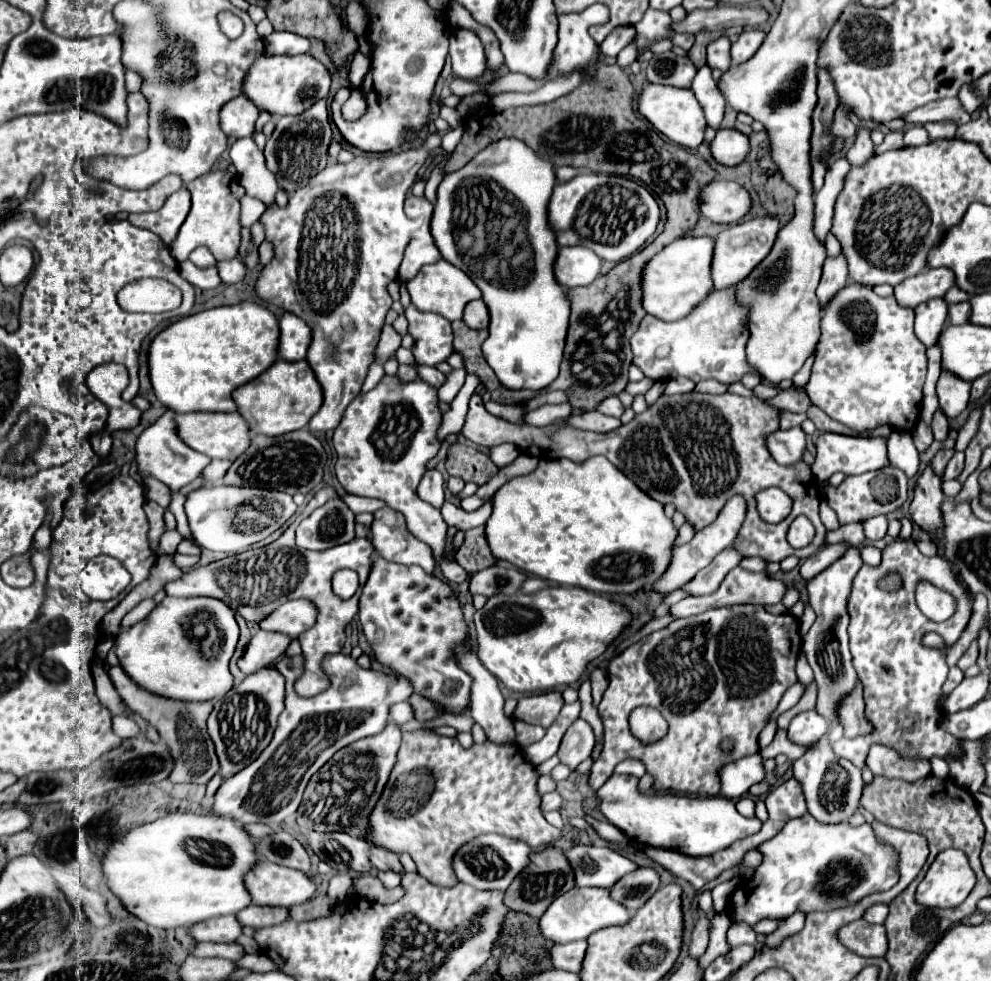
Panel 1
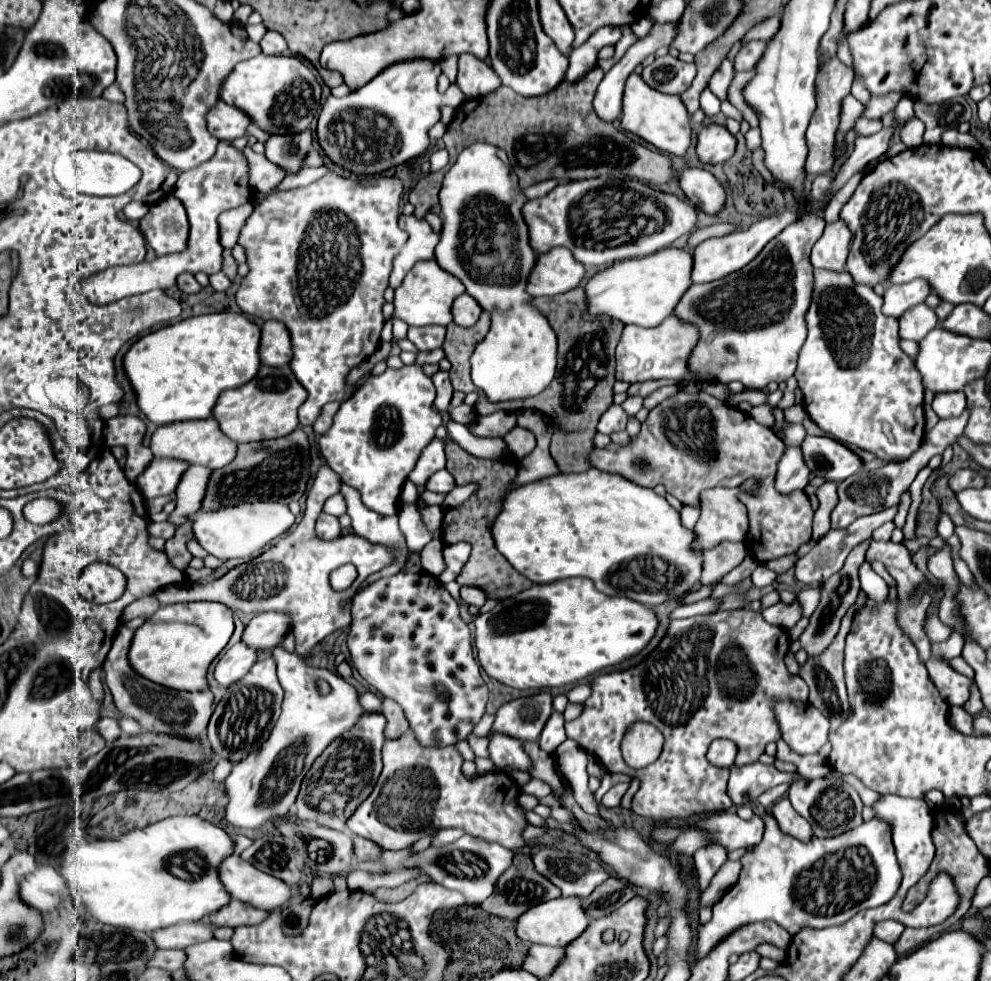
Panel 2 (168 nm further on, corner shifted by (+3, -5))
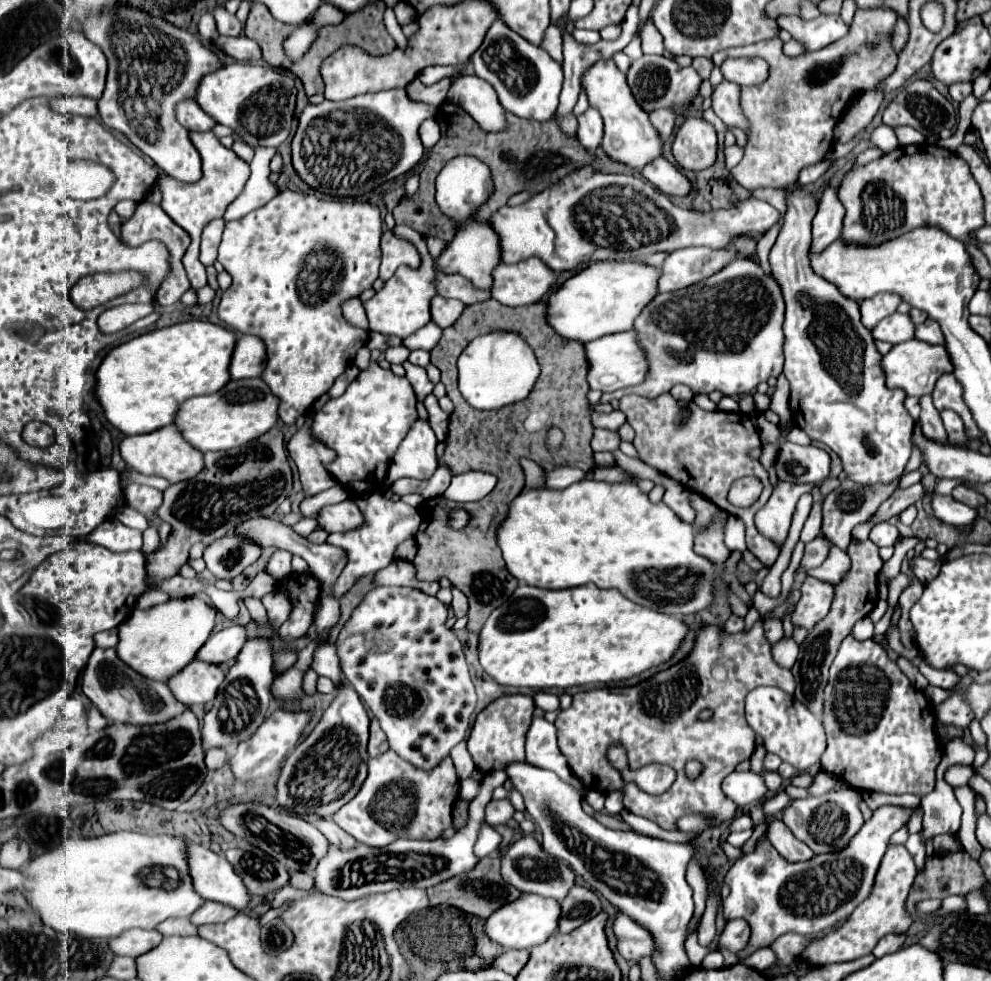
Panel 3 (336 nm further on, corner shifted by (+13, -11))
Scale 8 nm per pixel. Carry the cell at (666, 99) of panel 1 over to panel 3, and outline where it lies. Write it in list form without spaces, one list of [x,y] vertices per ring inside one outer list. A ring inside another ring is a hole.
[[[600,59],[590,69],[584,71],[580,77],[580,85],[588,97],[590,107],[598,109],[604,119],[604,139],[602,151],[612,159],[632,169],[642,169],[650,159],[662,155],[662,139],[656,129],[648,121],[648,113],[640,111],[638,103],[634,101],[626,75],[618,71],[612,59]]]

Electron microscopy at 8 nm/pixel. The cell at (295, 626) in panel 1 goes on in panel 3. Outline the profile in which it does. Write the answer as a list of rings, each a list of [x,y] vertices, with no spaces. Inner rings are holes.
[[[242,625],[226,627],[222,631],[210,635],[210,639],[198,651],[196,659],[206,661],[206,663],[214,663],[214,665],[234,661],[246,639],[248,639],[248,635],[246,635],[246,629]]]

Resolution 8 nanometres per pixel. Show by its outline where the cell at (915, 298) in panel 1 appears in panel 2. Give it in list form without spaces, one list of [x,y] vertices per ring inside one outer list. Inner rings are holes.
[[[916,279],[916,281],[904,283],[904,285],[890,285],[884,293],[882,313],[900,317],[906,309],[910,309],[918,303],[924,303],[930,293],[932,293],[932,287],[924,279]]]

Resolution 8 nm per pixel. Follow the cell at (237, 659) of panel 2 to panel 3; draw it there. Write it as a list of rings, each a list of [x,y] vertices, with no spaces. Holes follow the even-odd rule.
[[[192,661],[182,671],[172,675],[166,685],[170,687],[176,701],[186,707],[198,703],[210,703],[216,697],[216,691],[224,679],[224,673],[218,665]]]

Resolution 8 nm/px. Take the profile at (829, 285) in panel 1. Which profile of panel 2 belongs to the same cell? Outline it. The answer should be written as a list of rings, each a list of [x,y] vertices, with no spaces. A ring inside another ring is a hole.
[[[836,221],[826,225],[824,235],[812,249],[812,265],[816,269],[828,269],[842,273],[848,257],[848,245],[850,245],[852,233],[848,233],[848,227],[844,221]]]

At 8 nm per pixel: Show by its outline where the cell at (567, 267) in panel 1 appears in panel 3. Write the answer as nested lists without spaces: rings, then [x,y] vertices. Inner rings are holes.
[[[524,259],[514,265],[500,263],[492,271],[492,299],[506,307],[522,307],[540,301],[554,285],[556,275],[540,259]]]

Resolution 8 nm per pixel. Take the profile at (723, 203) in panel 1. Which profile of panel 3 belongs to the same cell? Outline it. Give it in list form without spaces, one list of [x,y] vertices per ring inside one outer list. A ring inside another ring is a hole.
[[[658,157],[646,163],[640,173],[646,181],[650,181],[656,189],[660,189],[666,195],[684,197],[690,191],[690,181],[664,157]]]

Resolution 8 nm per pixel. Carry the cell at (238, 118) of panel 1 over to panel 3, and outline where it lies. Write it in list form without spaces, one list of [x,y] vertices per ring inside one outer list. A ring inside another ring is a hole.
[[[184,99],[176,105],[176,121],[188,131],[210,131],[216,125],[194,99]]]

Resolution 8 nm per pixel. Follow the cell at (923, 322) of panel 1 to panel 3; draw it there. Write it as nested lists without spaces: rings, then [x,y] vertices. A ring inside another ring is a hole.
[[[892,313],[872,329],[872,337],[878,339],[878,341],[898,345],[898,343],[908,341],[908,339],[914,337],[914,325],[910,323],[908,315]]]

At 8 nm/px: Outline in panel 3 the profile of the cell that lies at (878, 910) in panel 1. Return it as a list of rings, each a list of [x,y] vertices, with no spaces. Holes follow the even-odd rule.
[[[886,935],[874,949],[874,957],[884,957],[888,953],[896,953],[906,941],[906,935]]]

